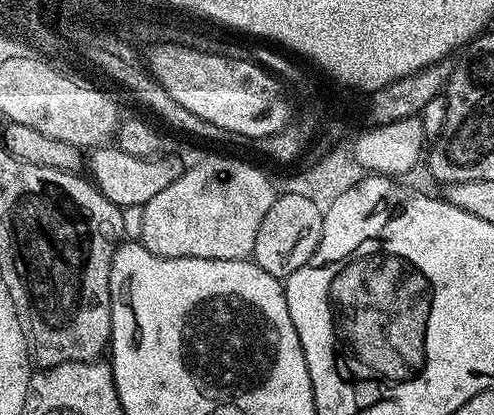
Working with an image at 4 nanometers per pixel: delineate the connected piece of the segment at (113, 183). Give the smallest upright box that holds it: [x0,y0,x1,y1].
[87,146,183,208]

